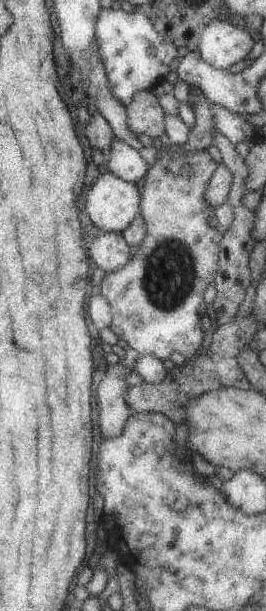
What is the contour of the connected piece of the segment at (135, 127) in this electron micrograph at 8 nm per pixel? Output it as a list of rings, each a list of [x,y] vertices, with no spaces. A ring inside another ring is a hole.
[[[137,92],[125,106],[127,128],[131,134],[151,136],[153,140],[163,140],[165,132],[165,112],[151,92]]]

